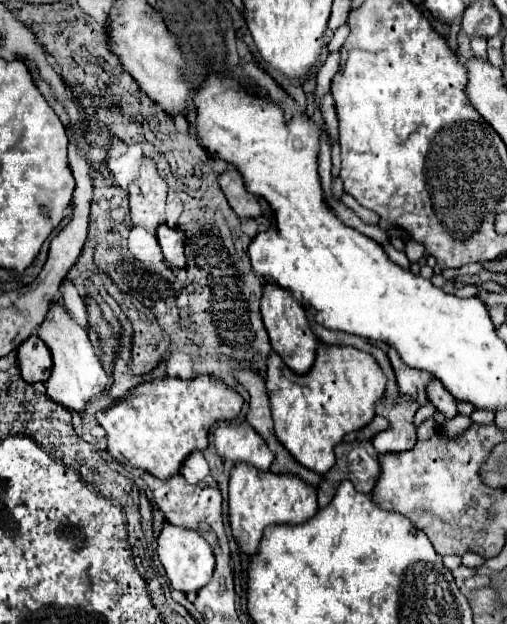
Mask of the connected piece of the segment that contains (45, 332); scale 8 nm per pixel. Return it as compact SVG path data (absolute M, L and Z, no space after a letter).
M52 300L48 316L38 328L38 336L50 348L52 362L54 362L52 376L46 382L48 398L54 400L56 404L62 404L64 408L84 412L88 400L92 396L98 396L100 392L104 392L106 386L108 386L108 376L106 376L106 372L100 364L100 358L96 354L90 338L88 338L88 332L70 318L70 314L66 312L64 306L58 306Z

